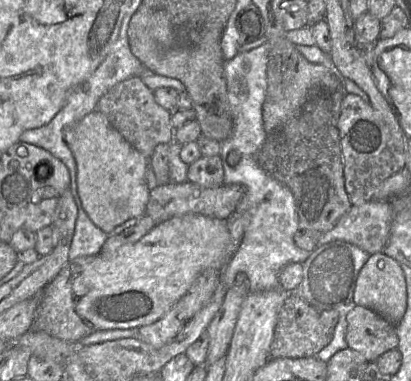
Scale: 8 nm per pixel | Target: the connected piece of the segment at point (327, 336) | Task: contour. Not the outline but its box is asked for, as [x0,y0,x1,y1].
[269,292,334,359]

